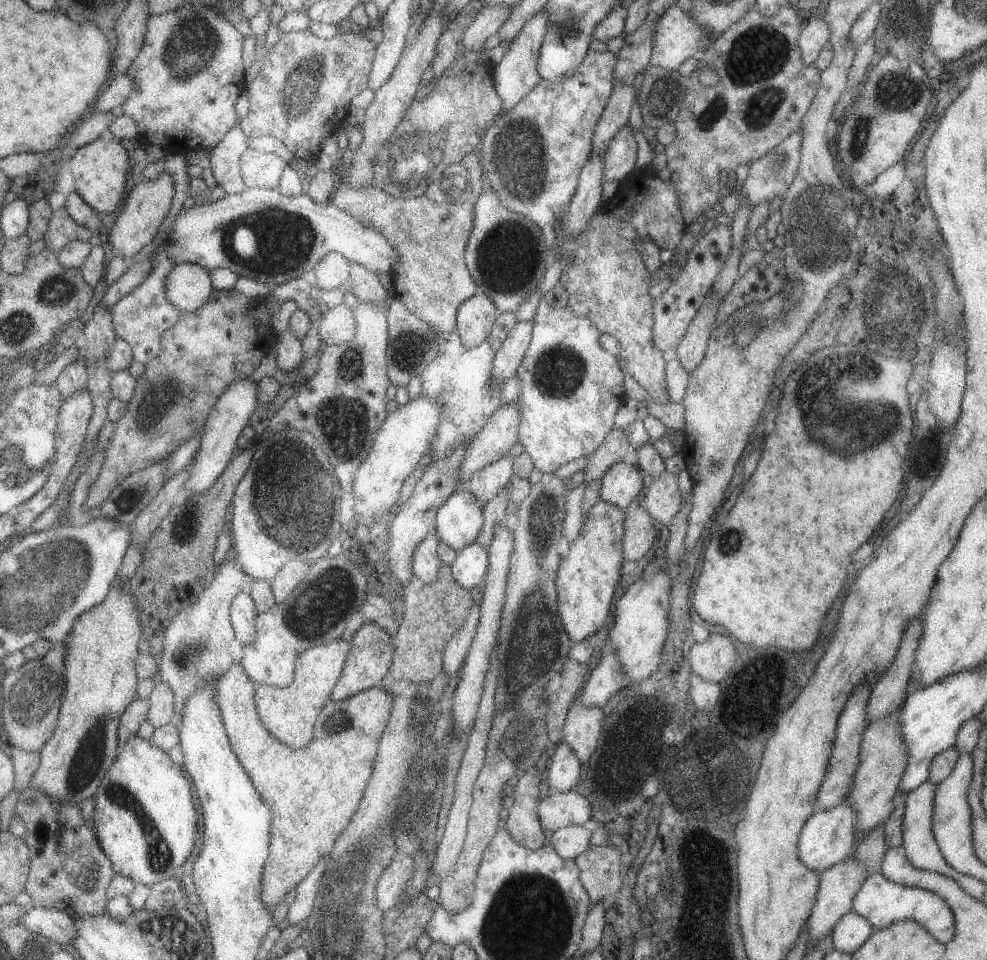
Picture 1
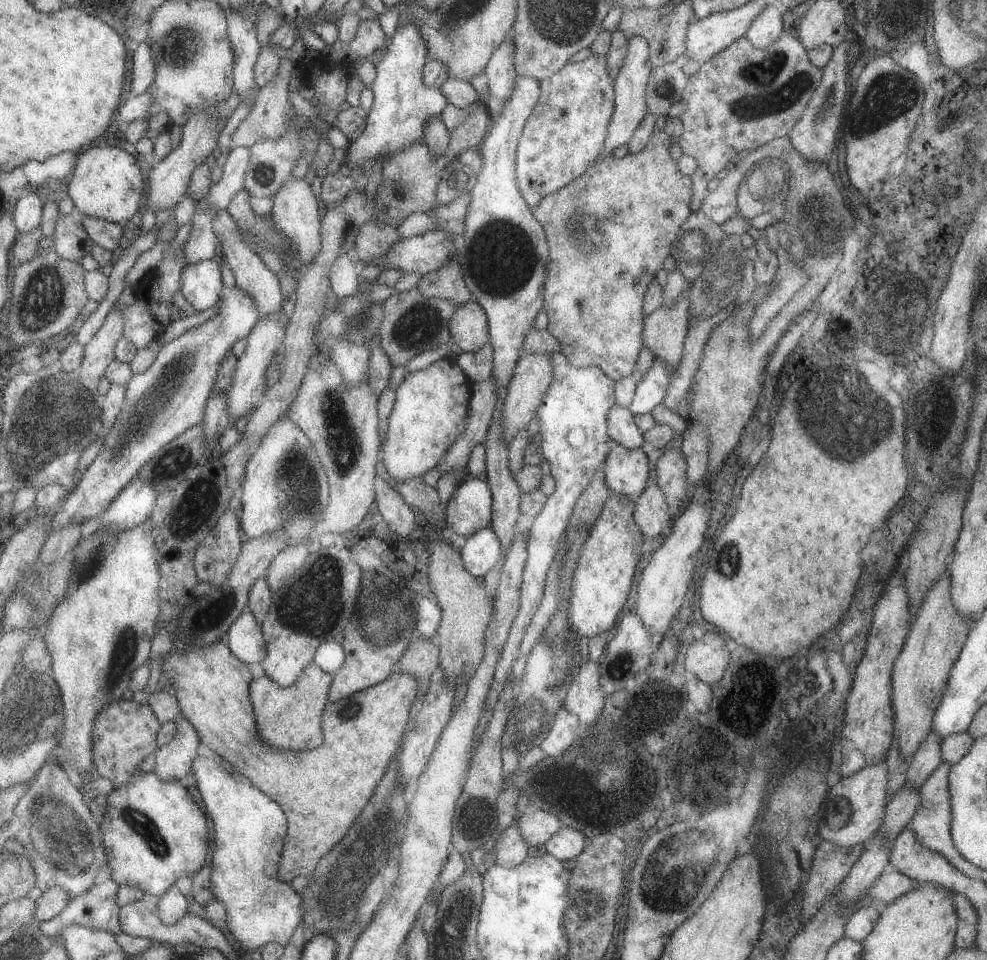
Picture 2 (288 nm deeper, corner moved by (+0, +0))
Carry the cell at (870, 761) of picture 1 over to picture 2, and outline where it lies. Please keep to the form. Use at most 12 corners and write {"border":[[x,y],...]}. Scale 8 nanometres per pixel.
{"border":[[945,574],[891,672],[893,738],[909,760],[931,732],[969,622]]}

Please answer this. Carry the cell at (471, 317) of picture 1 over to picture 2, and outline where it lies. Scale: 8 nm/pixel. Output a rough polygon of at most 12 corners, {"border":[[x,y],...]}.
{"border":[[475,300],[449,320],[453,346],[477,352],[489,340],[487,318]]}

